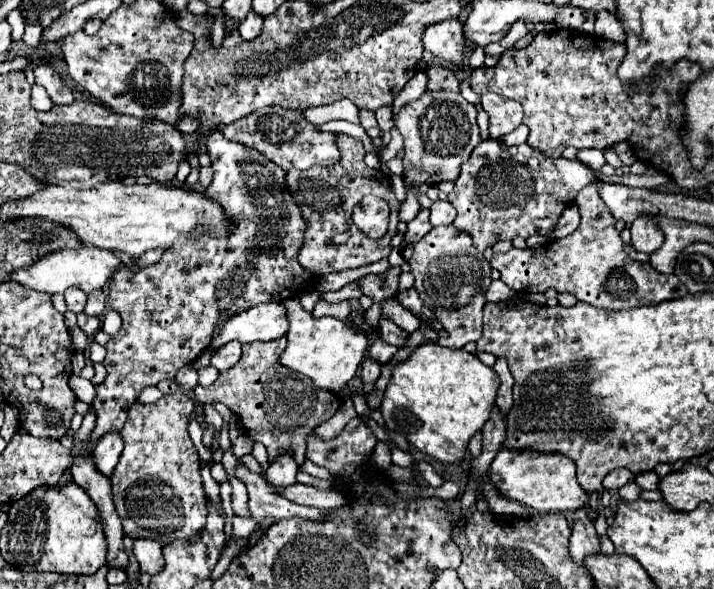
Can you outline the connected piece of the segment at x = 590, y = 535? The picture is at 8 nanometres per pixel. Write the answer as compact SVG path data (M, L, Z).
M578 509L574 513L574 525L572 525L572 537L570 537L572 561L580 567L586 567L584 559L596 553L600 553L600 541L594 529L594 521L588 517L584 509Z

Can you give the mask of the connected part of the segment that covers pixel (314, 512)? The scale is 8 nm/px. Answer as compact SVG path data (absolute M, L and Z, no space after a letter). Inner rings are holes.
M242 463L236 467L236 477L242 479L248 487L248 511L250 511L250 517L256 521L262 521L268 515L274 519L288 519L296 515L302 519L312 519L312 521L324 519L324 513L320 509L296 505L288 501L286 497L274 493L272 487L266 485L262 475L250 473Z

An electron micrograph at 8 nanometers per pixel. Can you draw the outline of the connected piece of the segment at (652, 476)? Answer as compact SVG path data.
M644 471L644 473L636 475L636 483L638 483L642 489L656 491L658 485L660 485L660 475L658 475L656 471Z

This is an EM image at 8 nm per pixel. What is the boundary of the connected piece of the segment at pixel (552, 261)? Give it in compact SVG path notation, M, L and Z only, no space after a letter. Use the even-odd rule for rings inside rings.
M582 189L576 197L582 221L580 227L562 239L552 239L534 249L512 247L508 253L498 253L490 261L492 269L500 271L500 279L514 291L544 293L554 287L560 293L572 293L578 301L598 309L632 309L642 305L658 305L662 301L680 299L688 289L674 273L660 273L650 263L632 261L622 249L620 233L614 227L614 217L596 193L596 189Z

